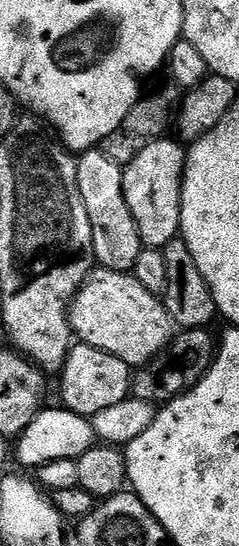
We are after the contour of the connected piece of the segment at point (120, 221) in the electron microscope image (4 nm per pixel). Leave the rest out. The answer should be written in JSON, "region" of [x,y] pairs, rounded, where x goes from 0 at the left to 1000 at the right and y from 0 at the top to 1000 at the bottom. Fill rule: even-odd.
{"region":[[[372,275],[331,280],[318,310],[326,311],[326,348],[343,348],[343,370],[360,370],[360,392],[377,392],[377,421],[393,443],[402,484],[444,495],[548,500],[577,480],[590,458],[577,414],[544,377],[527,377],[519,353],[519,308],[460,297],[431,275]]]}

